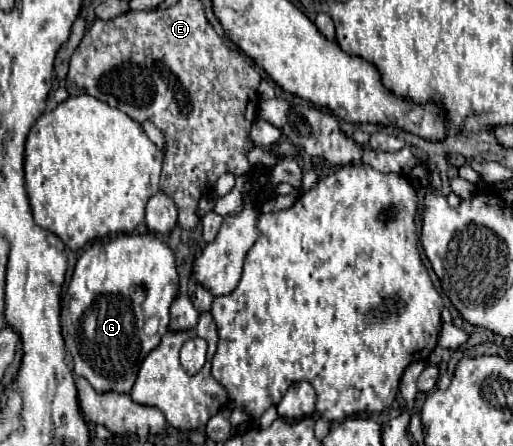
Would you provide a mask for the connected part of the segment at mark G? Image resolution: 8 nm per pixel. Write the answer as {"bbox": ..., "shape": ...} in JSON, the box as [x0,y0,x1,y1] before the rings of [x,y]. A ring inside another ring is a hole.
{"bbox":[61,233,180,393],"shape":[[[124,233],[110,241],[100,241],[90,245],[78,259],[61,302],[62,334],[66,333],[66,341],[74,341],[74,343],[66,343],[66,349],[72,355],[74,375],[84,377],[98,393],[108,393],[108,391],[130,393],[144,357],[154,347],[158,347],[162,335],[168,331],[170,303],[178,295],[178,283],[180,277],[176,271],[176,257],[172,249],[150,233],[144,235]],[[150,317],[158,317],[160,321],[158,333],[152,337],[144,333],[144,323]]]}

